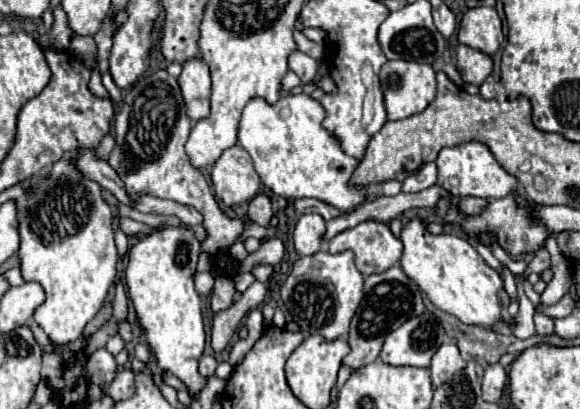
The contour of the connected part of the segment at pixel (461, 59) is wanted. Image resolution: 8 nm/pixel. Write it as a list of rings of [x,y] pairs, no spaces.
[[[458,44],[456,68],[458,68],[458,72],[466,84],[480,86],[492,72],[492,58],[480,50]]]

